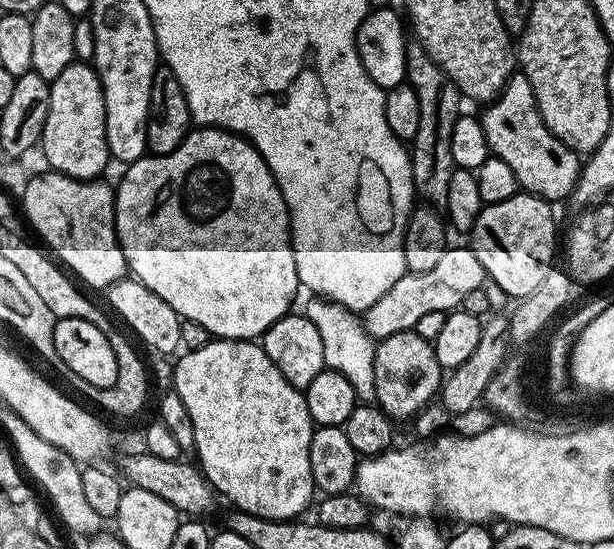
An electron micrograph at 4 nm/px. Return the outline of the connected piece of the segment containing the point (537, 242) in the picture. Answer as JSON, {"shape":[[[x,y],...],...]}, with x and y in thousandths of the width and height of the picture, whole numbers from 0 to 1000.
{"shape":[[[842,348],[831,362],[818,362],[811,370],[803,373],[788,373],[782,383],[779,399],[769,410],[765,419],[765,452],[772,457],[772,464],[779,472],[779,479],[785,479],[792,503],[805,512],[813,523],[818,523],[818,530],[824,534],[829,545],[849,545],[863,537],[870,523],[876,521],[876,515],[883,515],[889,505],[894,490],[901,488],[902,475],[899,466],[906,461],[906,395],[899,390],[901,375],[894,368],[888,366],[884,359],[873,359],[868,352],[857,352],[852,348]]]}

